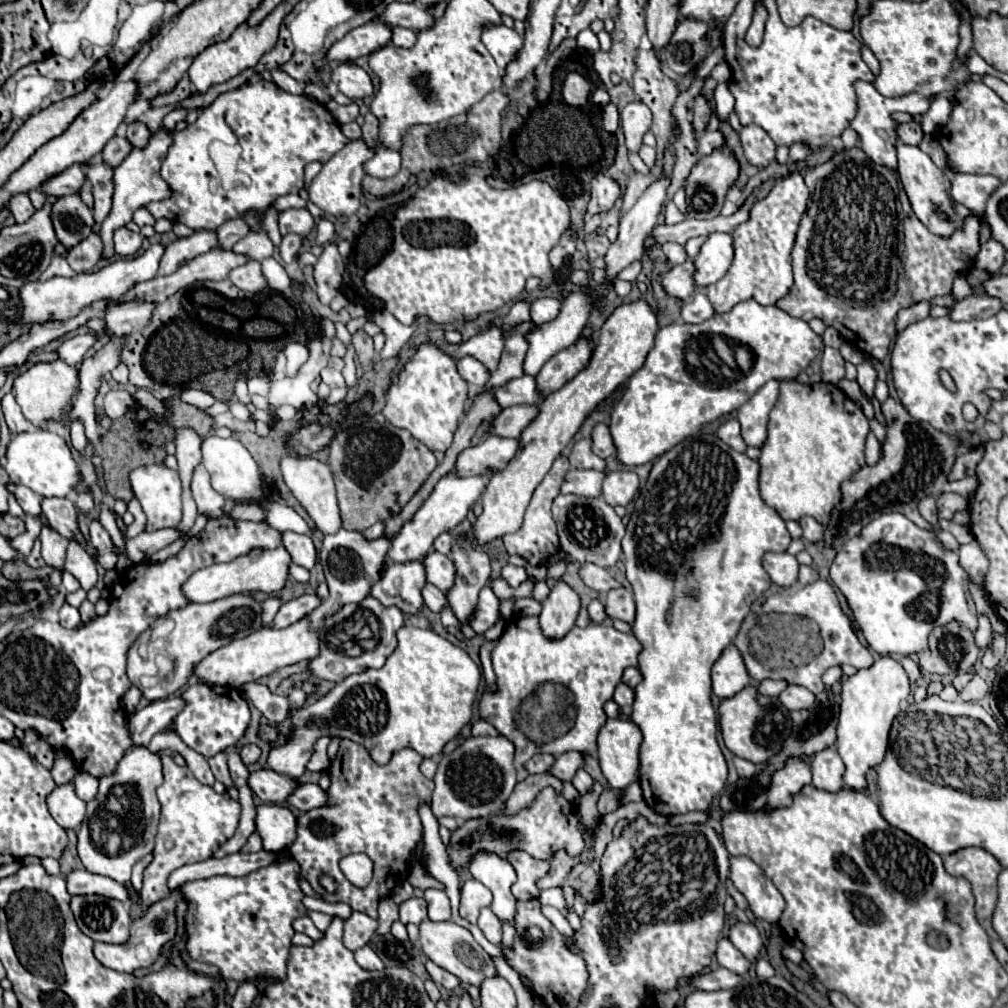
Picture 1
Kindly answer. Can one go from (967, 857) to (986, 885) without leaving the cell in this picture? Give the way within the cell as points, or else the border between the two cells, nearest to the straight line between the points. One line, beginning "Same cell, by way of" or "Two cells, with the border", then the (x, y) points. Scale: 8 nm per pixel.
Same cell, by way of (975, 871)

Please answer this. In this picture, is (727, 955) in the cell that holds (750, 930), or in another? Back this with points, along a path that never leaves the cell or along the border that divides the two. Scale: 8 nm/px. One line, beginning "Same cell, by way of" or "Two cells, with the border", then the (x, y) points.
Two cells, with the border (725, 935), (753, 963)

